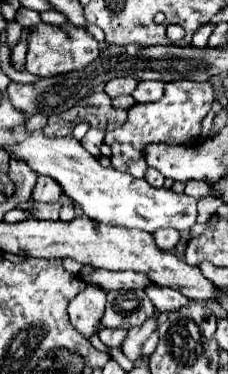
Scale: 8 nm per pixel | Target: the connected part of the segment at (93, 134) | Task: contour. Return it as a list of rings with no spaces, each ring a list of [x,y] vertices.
[[[96,128],[88,130],[88,134],[82,138],[82,146],[84,146],[94,158],[100,158],[100,156],[102,156],[102,154],[100,154],[102,142],[104,142],[104,132],[102,132],[102,130],[96,130]]]

